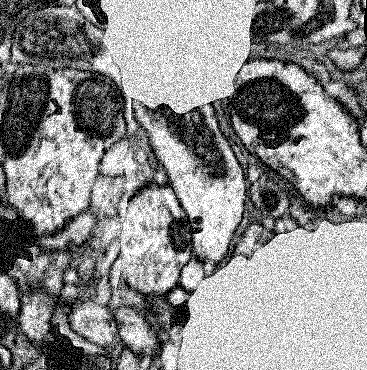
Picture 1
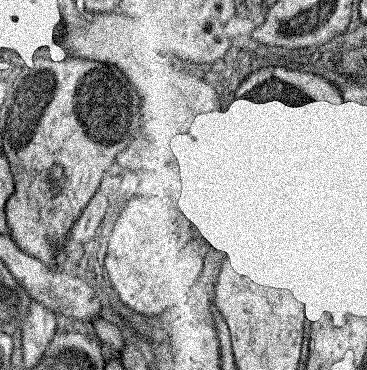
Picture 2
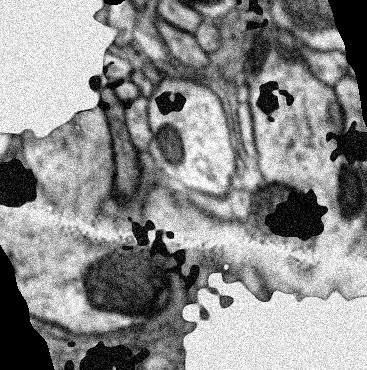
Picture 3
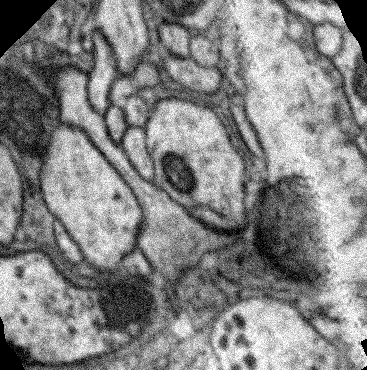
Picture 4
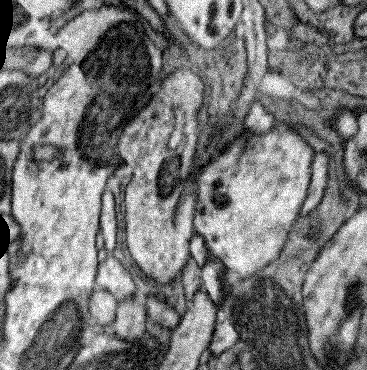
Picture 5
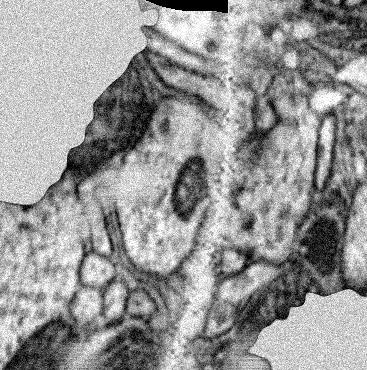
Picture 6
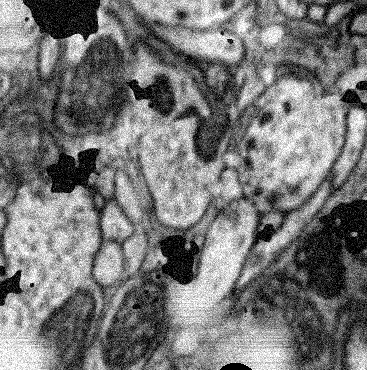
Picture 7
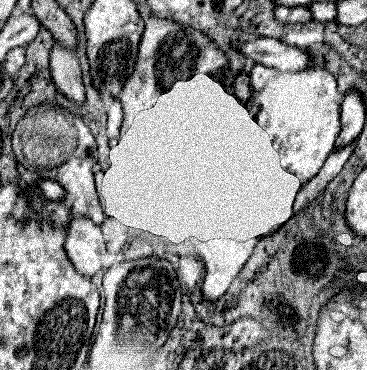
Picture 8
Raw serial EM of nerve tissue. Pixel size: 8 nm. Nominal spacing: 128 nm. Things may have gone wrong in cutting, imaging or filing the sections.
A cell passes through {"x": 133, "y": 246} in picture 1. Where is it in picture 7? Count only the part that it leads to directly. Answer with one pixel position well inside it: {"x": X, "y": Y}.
{"x": 179, "y": 177}

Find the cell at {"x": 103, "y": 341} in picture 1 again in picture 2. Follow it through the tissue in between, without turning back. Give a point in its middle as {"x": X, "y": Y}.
{"x": 75, "y": 298}

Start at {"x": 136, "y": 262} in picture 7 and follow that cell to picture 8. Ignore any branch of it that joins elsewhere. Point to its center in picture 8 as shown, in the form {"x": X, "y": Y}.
{"x": 115, "y": 231}

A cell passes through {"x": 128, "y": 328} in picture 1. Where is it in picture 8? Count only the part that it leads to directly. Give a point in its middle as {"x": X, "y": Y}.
{"x": 85, "y": 246}

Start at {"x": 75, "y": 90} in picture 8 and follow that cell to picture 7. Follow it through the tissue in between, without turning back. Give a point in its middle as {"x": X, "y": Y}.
{"x": 49, "y": 47}

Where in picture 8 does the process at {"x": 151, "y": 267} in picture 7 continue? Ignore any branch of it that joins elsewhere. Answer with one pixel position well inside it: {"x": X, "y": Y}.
{"x": 139, "y": 249}

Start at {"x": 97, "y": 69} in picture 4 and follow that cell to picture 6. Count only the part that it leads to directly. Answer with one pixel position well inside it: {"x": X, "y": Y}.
{"x": 236, "y": 290}

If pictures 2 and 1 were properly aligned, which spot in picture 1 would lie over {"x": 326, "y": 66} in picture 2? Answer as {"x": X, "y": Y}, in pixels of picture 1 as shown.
{"x": 328, "y": 62}

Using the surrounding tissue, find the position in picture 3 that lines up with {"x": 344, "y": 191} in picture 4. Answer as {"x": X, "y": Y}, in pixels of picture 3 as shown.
{"x": 335, "y": 214}

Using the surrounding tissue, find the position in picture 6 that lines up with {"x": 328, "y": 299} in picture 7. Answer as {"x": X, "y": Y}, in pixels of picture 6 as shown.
{"x": 330, "y": 279}

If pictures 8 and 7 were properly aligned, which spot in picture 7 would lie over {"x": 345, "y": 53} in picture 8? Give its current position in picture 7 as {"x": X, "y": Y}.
{"x": 323, "y": 50}

